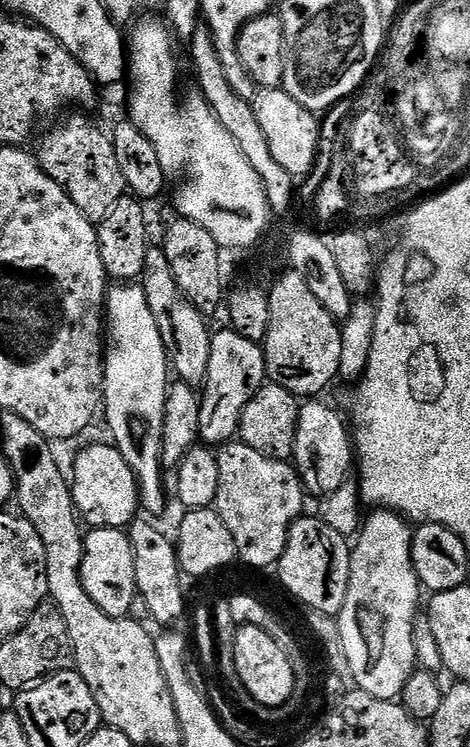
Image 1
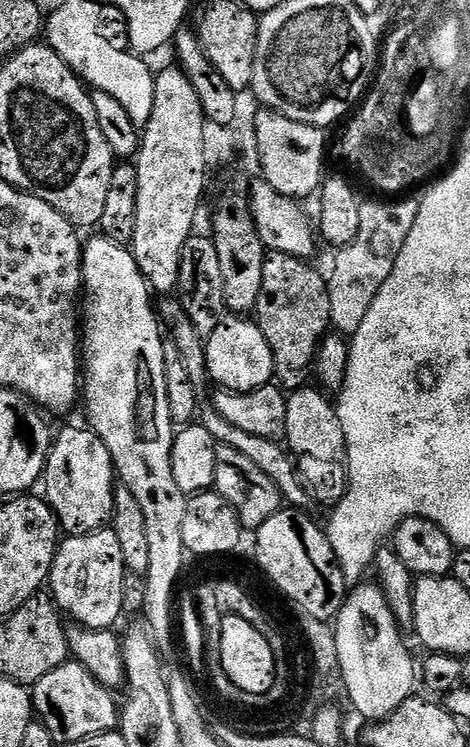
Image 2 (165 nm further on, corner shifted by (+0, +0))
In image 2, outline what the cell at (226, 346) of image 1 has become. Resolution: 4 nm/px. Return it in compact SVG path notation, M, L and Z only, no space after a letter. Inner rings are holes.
M244 314L224 315L214 334L206 337L204 348L208 375L213 385L220 384L216 386L230 392L249 392L273 383L276 374L274 354L255 319Z

